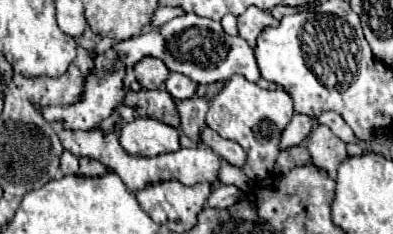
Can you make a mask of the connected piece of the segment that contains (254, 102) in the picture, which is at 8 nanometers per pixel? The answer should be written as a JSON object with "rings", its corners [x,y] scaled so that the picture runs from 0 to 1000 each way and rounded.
{"rings":[[[595,321],[570,363],[570,380],[539,423],[524,526],[534,551],[555,560],[560,585],[601,603],[626,637],[631,688],[616,731],[641,774],[667,774],[692,748],[697,688],[712,654],[712,628],[707,628],[712,577],[738,526],[743,491],[748,491],[743,415],[723,380],[702,380],[702,389],[662,380],[651,355],[636,355],[626,329]]]}

